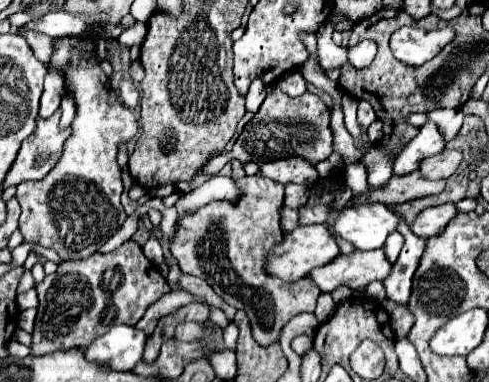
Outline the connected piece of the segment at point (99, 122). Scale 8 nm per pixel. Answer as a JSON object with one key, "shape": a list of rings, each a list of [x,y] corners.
{"shape":[[[86,34],[78,42],[60,38],[54,44],[48,70],[64,78],[66,96],[76,104],[76,118],[72,122],[72,134],[68,136],[58,164],[38,182],[18,184],[16,200],[22,206],[20,232],[24,242],[32,242],[44,248],[52,248],[60,254],[62,262],[88,258],[96,254],[110,236],[122,228],[126,212],[120,204],[122,178],[116,162],[118,146],[132,140],[138,132],[134,112],[118,102],[116,92],[106,74],[92,58],[86,58],[88,46],[96,44],[98,36]]]}

